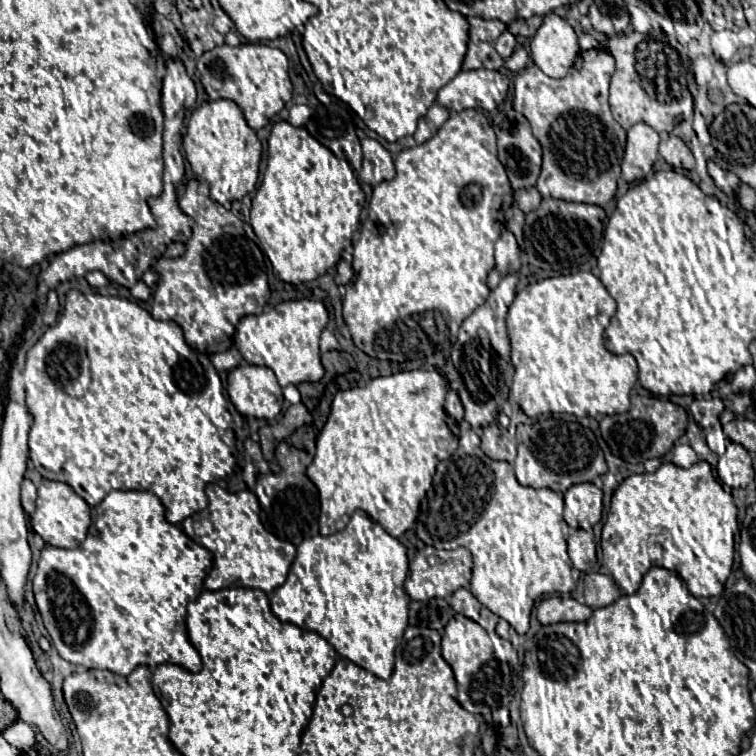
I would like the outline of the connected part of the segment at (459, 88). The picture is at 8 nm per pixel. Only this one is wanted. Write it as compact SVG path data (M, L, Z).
M489 69L461 71L455 79L451 79L445 87L439 89L439 103L449 111L477 109L477 111L493 111L501 105L509 91L507 75Z

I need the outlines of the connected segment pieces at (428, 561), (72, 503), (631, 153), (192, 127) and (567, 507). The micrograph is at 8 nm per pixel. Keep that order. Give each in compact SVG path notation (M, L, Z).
M423 547L421 551L417 551L415 559L411 561L409 575L405 579L405 591L415 601L428 601L433 597L447 597L447 595L451 595L453 591L457 591L461 587L469 587L471 567L473 567L471 553L463 547L457 547L453 551Z
M43 481L43 485L37 489L37 509L31 515L31 527L47 545L75 549L87 537L89 525L89 505L67 483Z
M637 123L627 131L625 157L621 163L621 177L625 183L633 185L643 181L653 171L653 163L657 161L657 147L659 135L649 125Z
M217 99L199 105L189 119L187 133L183 137L183 149L191 169L209 183L213 201L237 201L255 189L262 144L255 131L247 125L243 111L233 101Z
M579 483L564 493L563 519L569 527L592 533L595 523L601 521L601 513L603 491L593 483Z

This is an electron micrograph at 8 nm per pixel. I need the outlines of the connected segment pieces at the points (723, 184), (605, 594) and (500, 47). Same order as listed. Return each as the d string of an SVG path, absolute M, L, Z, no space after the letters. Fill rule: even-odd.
M707 161L707 169L709 169L709 175L713 177L713 181L715 181L715 185L723 191L723 193L727 193L729 197L735 197L735 187L737 187L737 183L739 183L739 179L735 177L735 175L729 175L725 169L721 169L715 161Z
M587 573L585 575L585 605L591 609L607 607L621 597L621 589L613 581L613 577L603 573Z
M503 31L503 33L497 37L497 41L495 41L495 49L497 49L497 53L499 53L503 59L509 59L509 57L511 57L515 45L517 45L517 39L515 39L515 35L509 33L509 31Z

